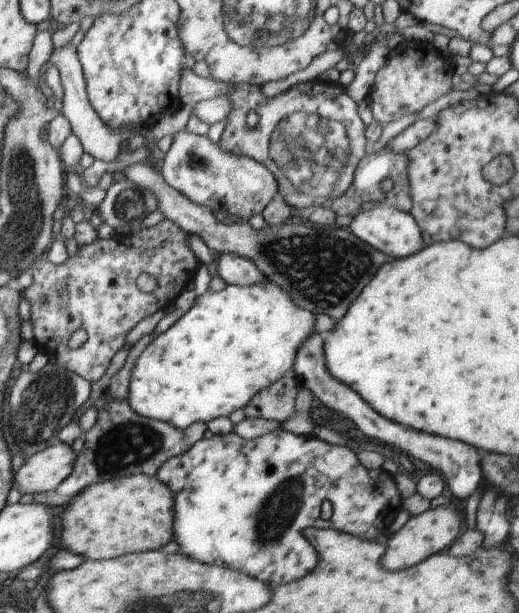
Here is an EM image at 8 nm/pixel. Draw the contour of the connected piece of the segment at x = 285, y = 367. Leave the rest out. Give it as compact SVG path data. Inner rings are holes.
M268 279L262 285L226 285L218 292L208 290L195 299L194 306L172 327L155 337L136 359L130 373L127 401L136 413L165 421L178 429L229 416L236 409L244 409L256 393L294 371L296 353L316 331L315 321L312 312L294 307L290 297Z

